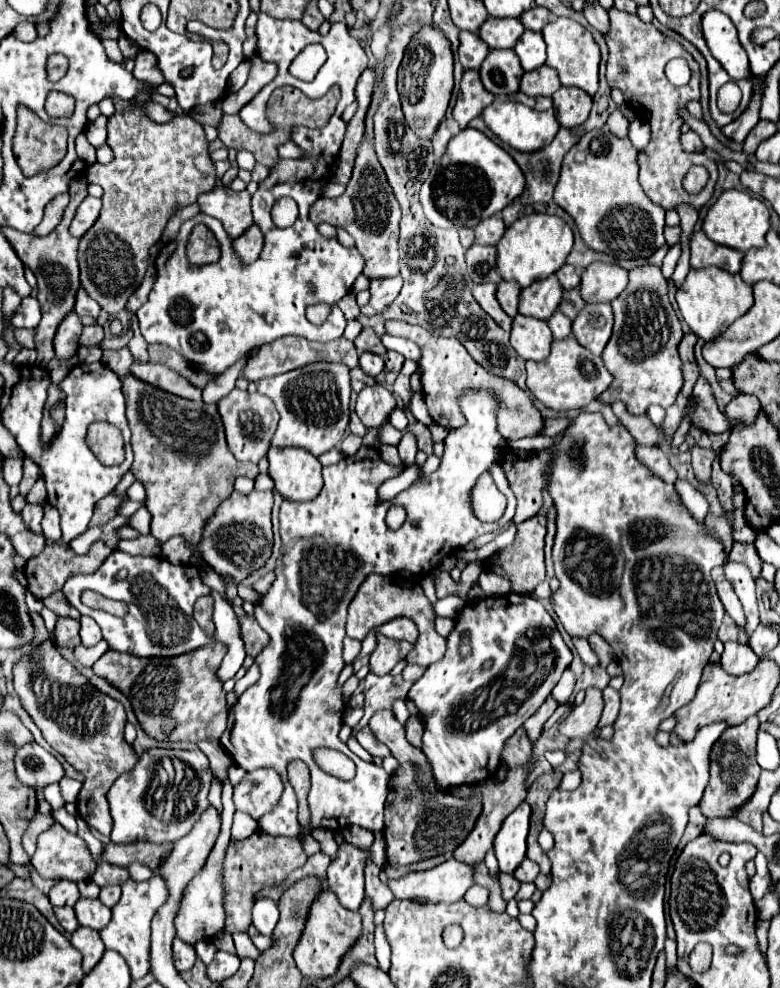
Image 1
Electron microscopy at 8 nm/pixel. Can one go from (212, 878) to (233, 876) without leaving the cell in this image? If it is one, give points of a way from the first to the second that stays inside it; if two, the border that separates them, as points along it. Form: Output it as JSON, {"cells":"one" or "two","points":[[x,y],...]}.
{"cells":"two","points":[[225,930],[226,910],[224,903],[225,889],[223,884],[223,862],[229,844],[231,842]]}

